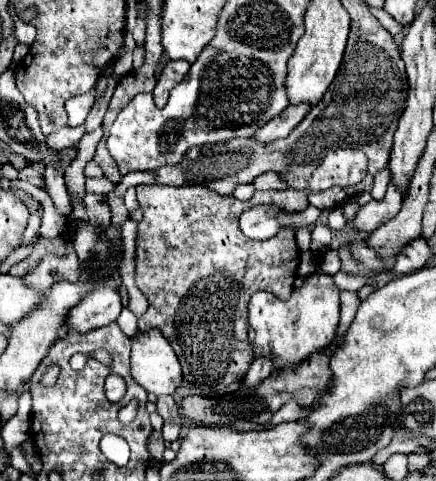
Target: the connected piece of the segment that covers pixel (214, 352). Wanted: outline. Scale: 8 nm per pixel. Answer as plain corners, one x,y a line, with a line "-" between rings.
151,184
151,186
139,186
137,188
137,200
139,200
139,206
143,210
143,220
139,222
139,234
137,234
137,260
135,260
135,282
137,282
137,288
145,294
145,298
149,300
149,308
147,312
139,318
139,330
151,330
151,328
159,328
163,332
163,336
169,340
169,344
173,346
179,362
181,362
181,368
183,368
183,378
187,382
191,382
193,386
197,386
201,390
201,394
205,392
219,392
223,388
227,388
229,384
233,382
241,382
243,376
247,374
251,362
253,362
253,350
251,350
251,342
247,338
247,304
249,304
249,298
253,292
257,290
271,290
271,294
279,296
279,300
287,300
287,296
291,296
291,290
293,290
293,280
297,276
297,264
299,264
299,250
297,250
297,244
295,244
295,234
289,230
289,228
281,228
281,232
277,236
273,236
271,240
265,240
265,242
257,242
257,240
251,240
247,236
243,236
241,228
239,228
239,216
243,210
247,208
253,208
253,206
259,206
259,204
277,204
281,208
287,208
287,212
301,212
303,208
309,206
307,202
307,194
305,190
267,190
267,192
255,192
255,196
247,202
241,202
233,196
219,196
217,192
209,190
209,188
203,188
203,186
157,186
157,184

